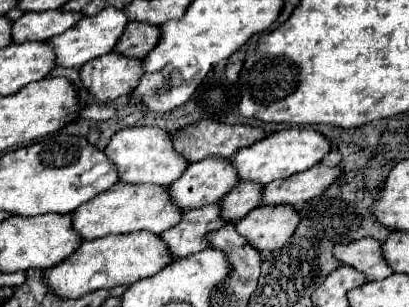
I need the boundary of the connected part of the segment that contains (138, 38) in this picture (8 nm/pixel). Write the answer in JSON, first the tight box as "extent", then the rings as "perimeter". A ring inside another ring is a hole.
{"extent":[116,21,160,59],"perimeter":[[[130,21],[122,39],[116,45],[116,51],[128,57],[144,59],[160,41],[160,27],[140,21]]]}

